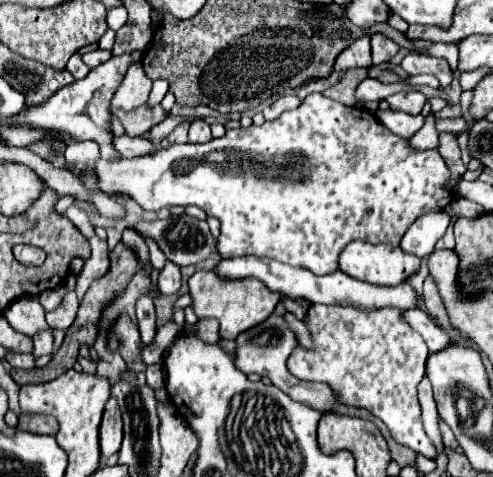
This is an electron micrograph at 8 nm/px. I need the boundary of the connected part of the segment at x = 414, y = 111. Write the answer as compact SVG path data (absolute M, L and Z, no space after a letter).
M407 91L407 93L395 93L387 97L387 103L393 111L403 111L409 115L419 115L427 97L421 91Z

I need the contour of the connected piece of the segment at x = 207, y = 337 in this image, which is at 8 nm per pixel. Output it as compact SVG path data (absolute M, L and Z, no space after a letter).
M213 319L197 321L197 323L195 323L195 329L193 329L195 337L197 337L197 339L203 339L205 343L217 343L217 341L219 341L217 331L219 331L219 323L215 323Z

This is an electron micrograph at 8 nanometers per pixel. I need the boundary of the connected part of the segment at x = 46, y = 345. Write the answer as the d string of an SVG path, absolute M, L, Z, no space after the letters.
M39 331L33 335L33 355L51 355L53 353L53 335L51 331Z

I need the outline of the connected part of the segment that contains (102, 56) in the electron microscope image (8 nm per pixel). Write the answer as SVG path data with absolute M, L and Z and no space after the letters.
M97 49L97 51L93 51L93 53L87 53L87 55L83 55L83 63L87 65L87 67L97 67L97 65L101 65L101 63L105 63L105 61L109 61L111 59L111 51L105 51L105 49Z

